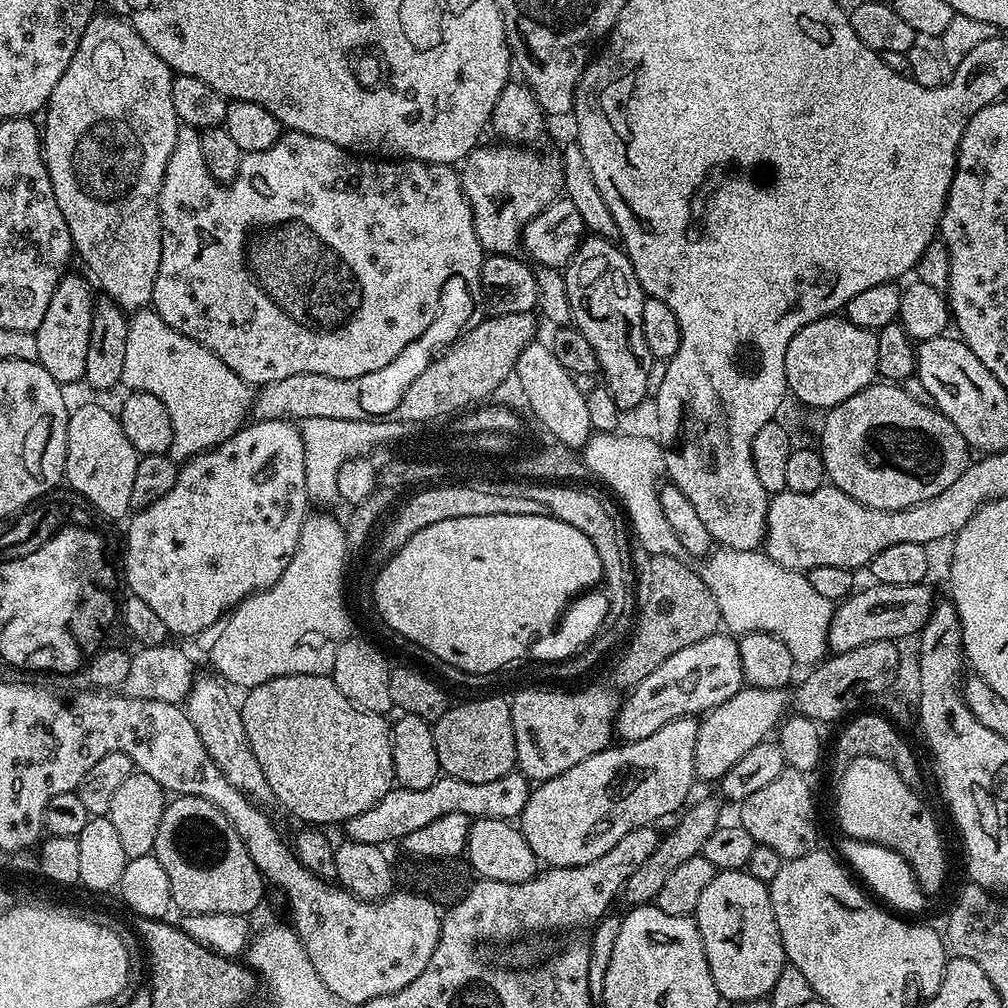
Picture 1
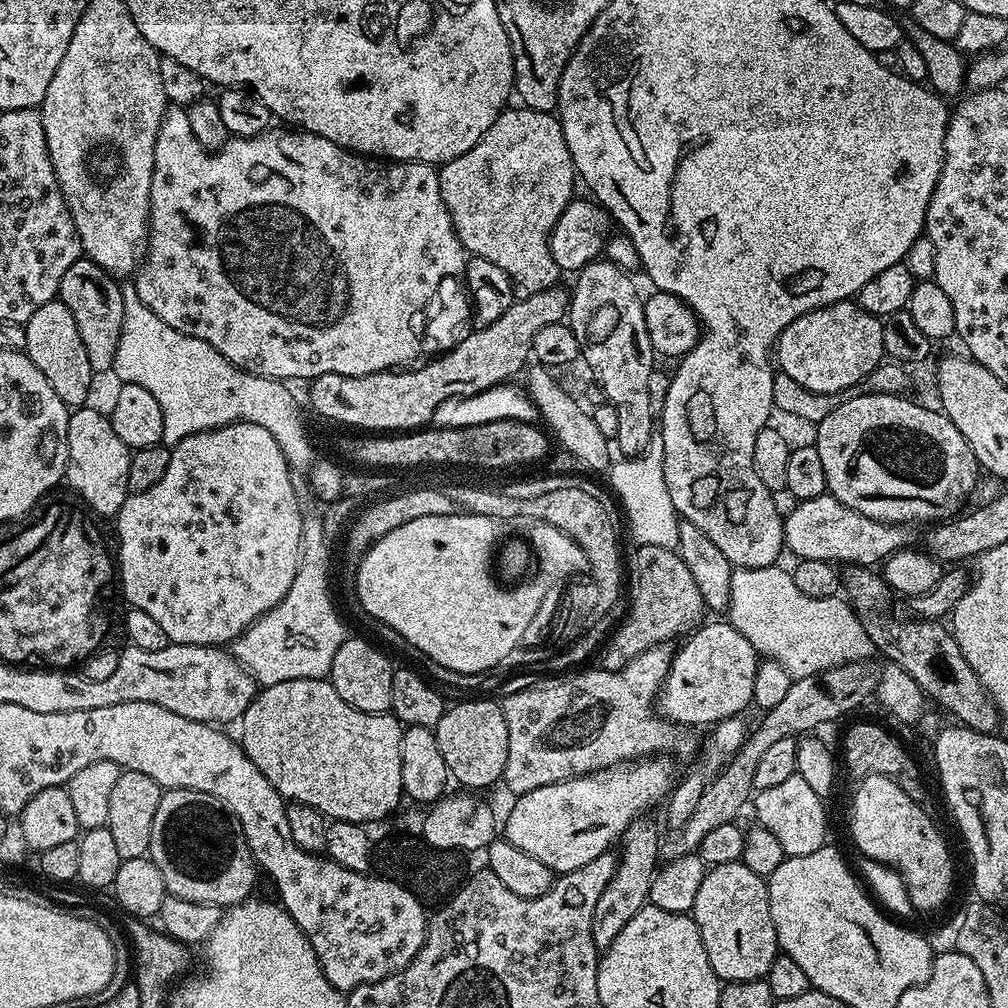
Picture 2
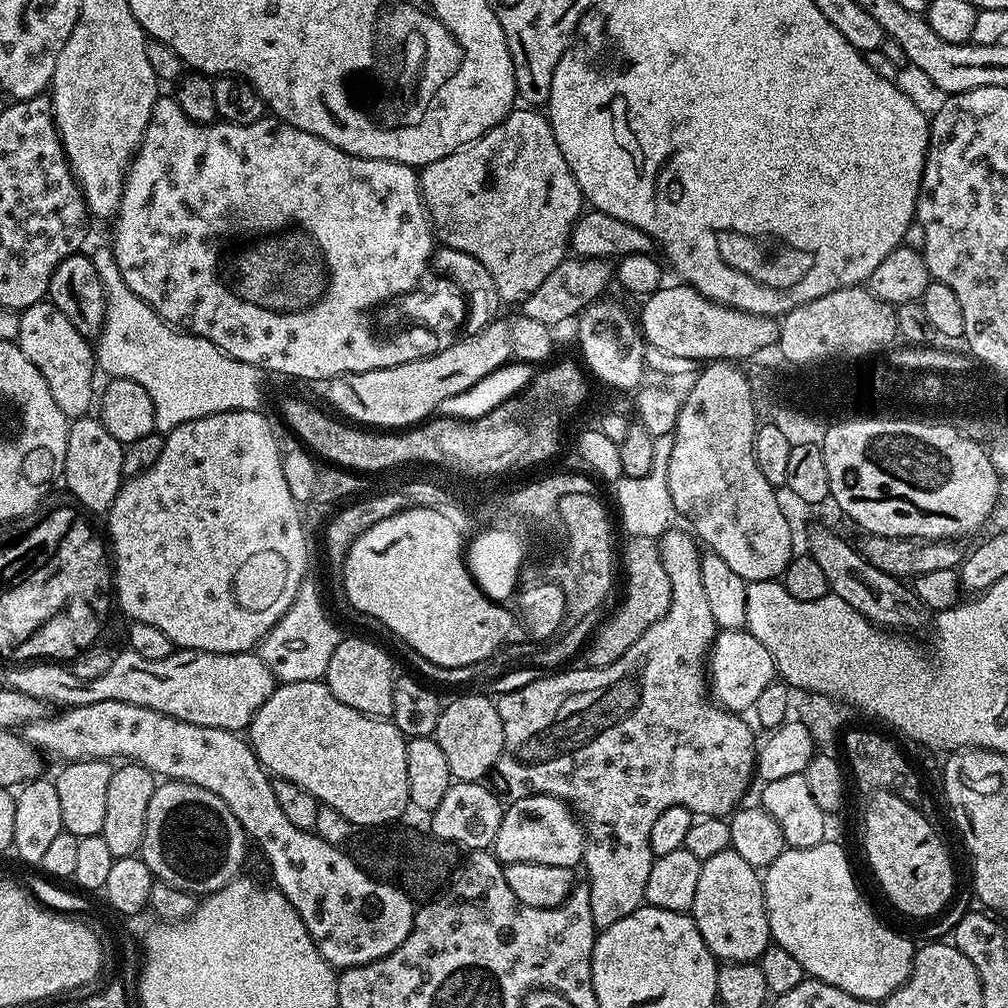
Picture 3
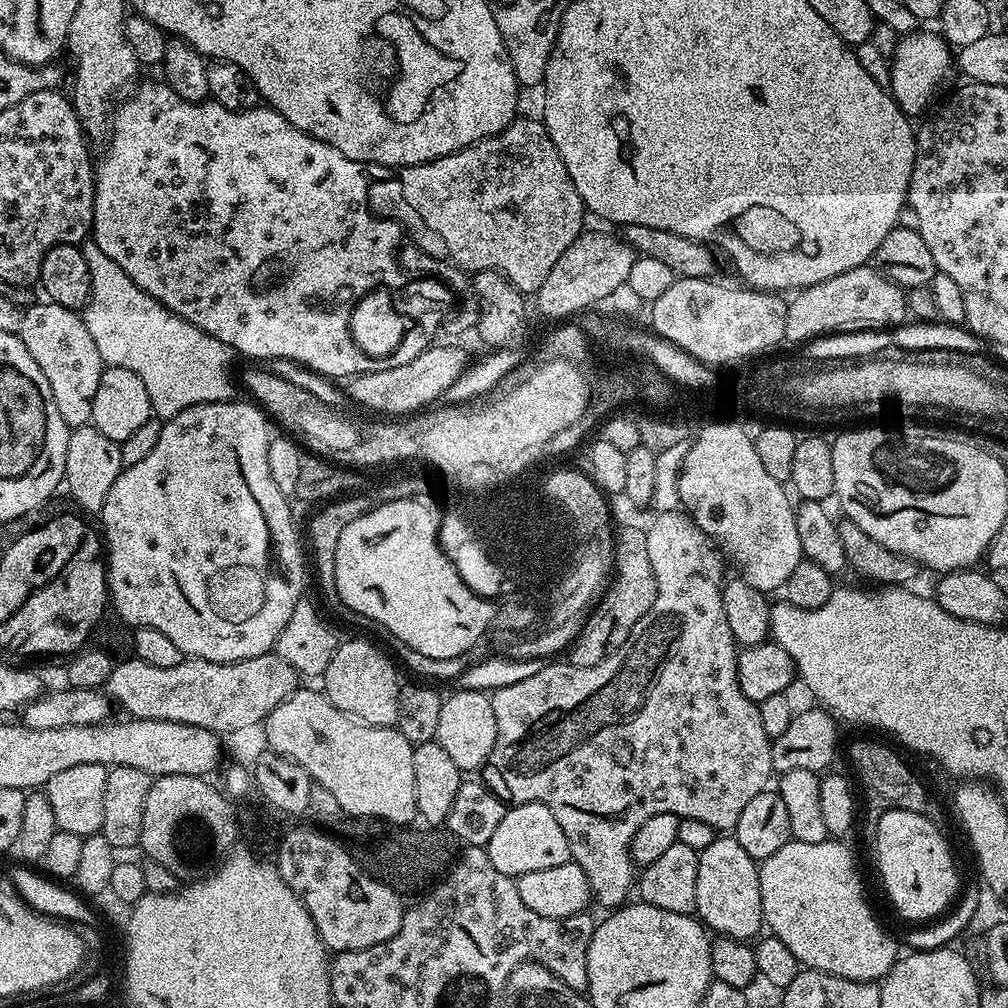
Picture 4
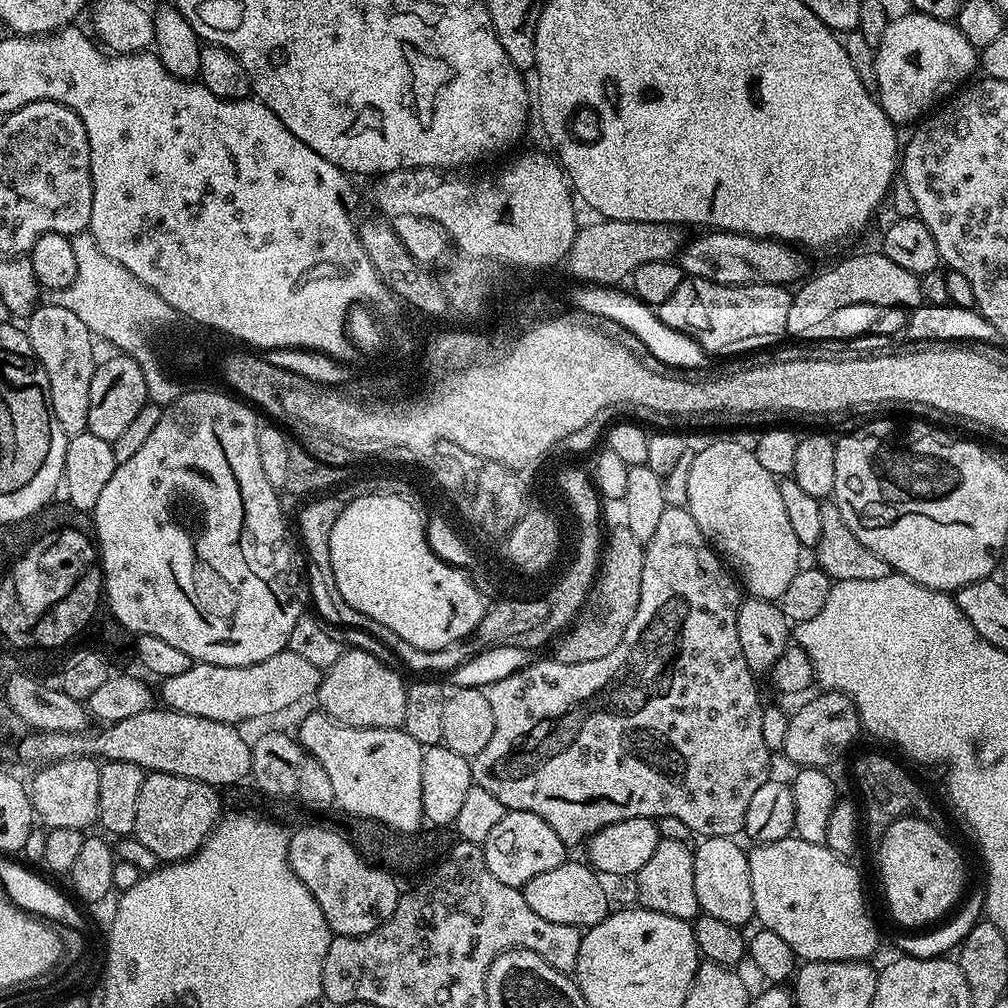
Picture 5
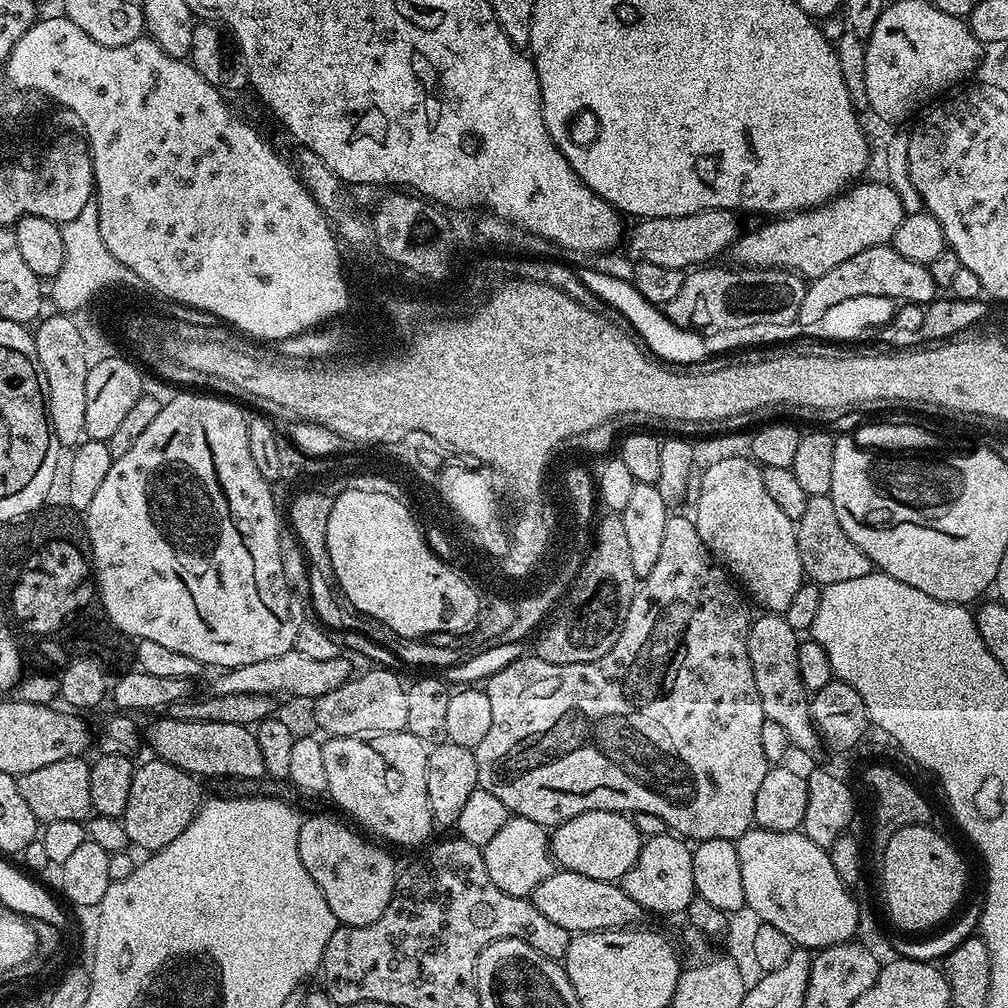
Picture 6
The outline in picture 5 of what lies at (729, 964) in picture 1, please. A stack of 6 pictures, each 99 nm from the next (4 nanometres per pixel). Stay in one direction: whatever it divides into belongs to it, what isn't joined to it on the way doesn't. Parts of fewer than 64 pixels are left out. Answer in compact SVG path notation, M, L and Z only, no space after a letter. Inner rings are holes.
M710 836L699 841L700 845L695 845L692 857L694 858L694 894L698 894L698 902L700 903L700 911L703 915L713 916L719 922L735 924L737 926L744 926L744 923L749 919L750 921L755 917L754 910L754 890L750 887L750 862L748 861L748 852L745 849L740 849L736 845L737 841L730 836Z

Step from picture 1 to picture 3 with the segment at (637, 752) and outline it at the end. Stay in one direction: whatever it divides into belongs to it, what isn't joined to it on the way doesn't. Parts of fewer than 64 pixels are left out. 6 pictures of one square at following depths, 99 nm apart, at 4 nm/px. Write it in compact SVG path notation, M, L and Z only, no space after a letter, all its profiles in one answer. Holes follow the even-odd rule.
M533 794L511 801L505 807L502 826L498 826L491 851L503 865L530 862L575 869L584 859L584 838L583 824L563 800Z

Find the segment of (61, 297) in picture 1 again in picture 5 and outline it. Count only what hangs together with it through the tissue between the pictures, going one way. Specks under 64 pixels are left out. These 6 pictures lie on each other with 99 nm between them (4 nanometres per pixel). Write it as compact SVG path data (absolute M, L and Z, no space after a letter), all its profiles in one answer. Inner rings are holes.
M44 302L35 307L27 317L26 331L38 362L46 370L50 404L54 418L58 418L58 426L62 426L62 430L70 438L77 436L79 432L88 431L90 378L94 378L98 363L98 356L92 353L92 333L78 319L78 314L74 314L74 310L66 310L55 302Z

